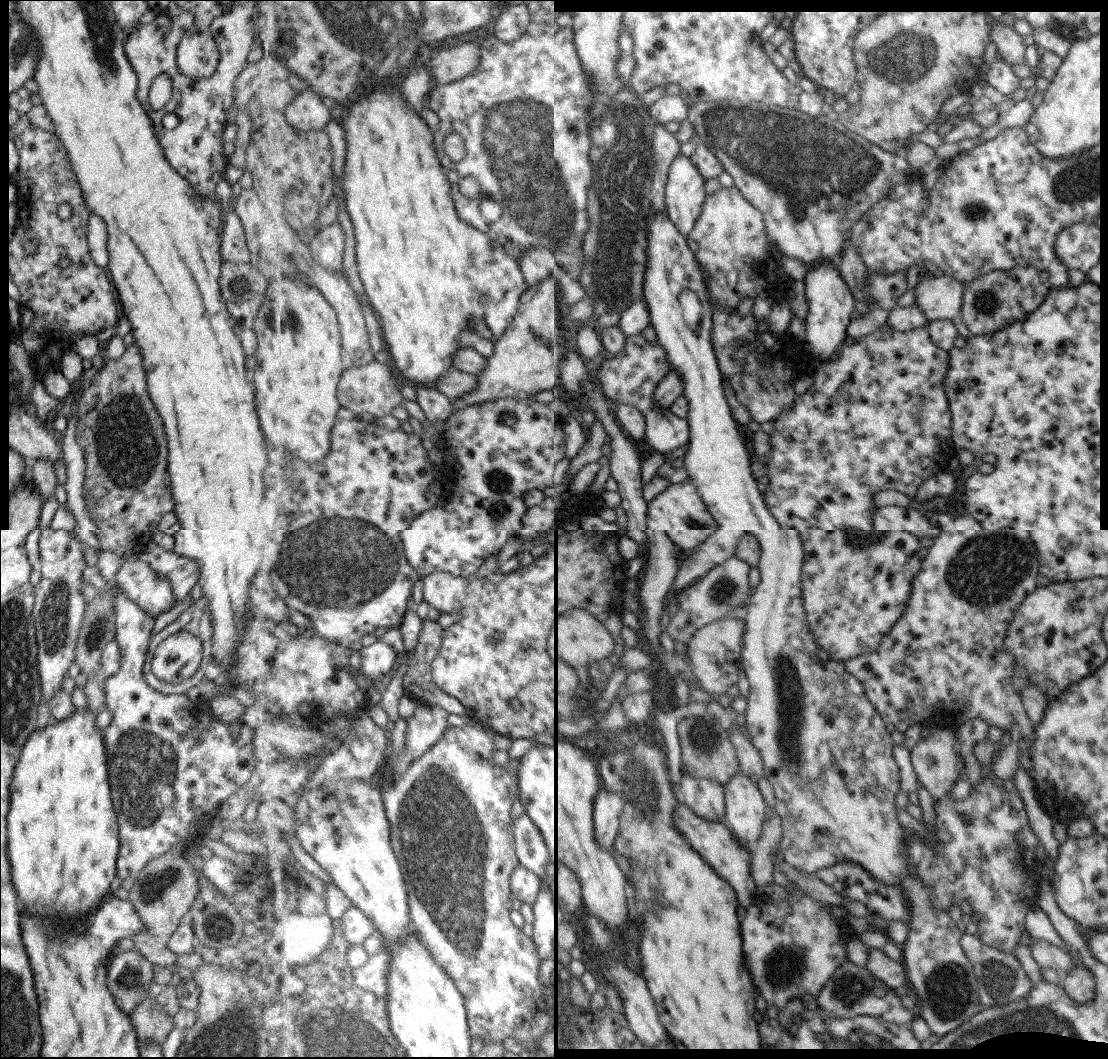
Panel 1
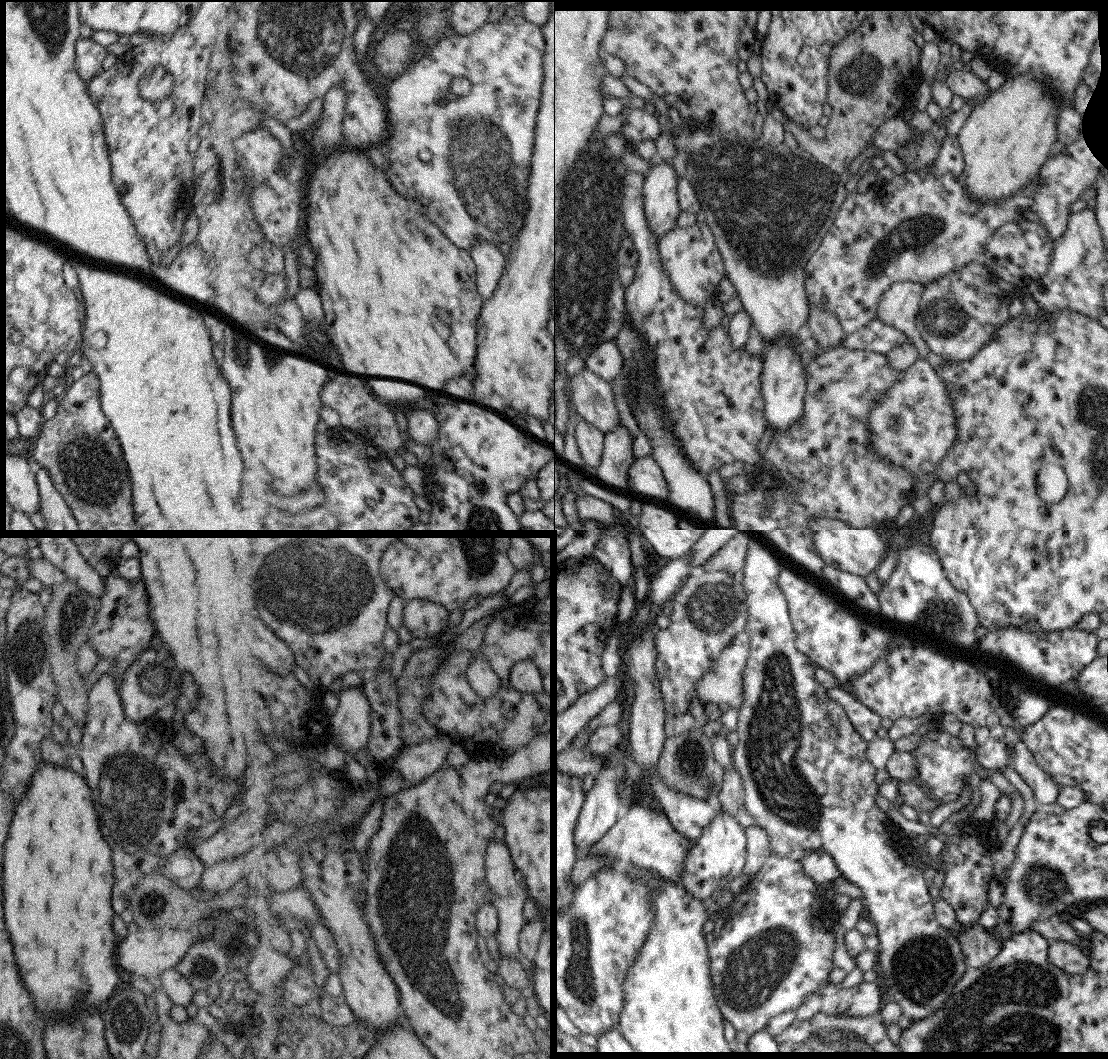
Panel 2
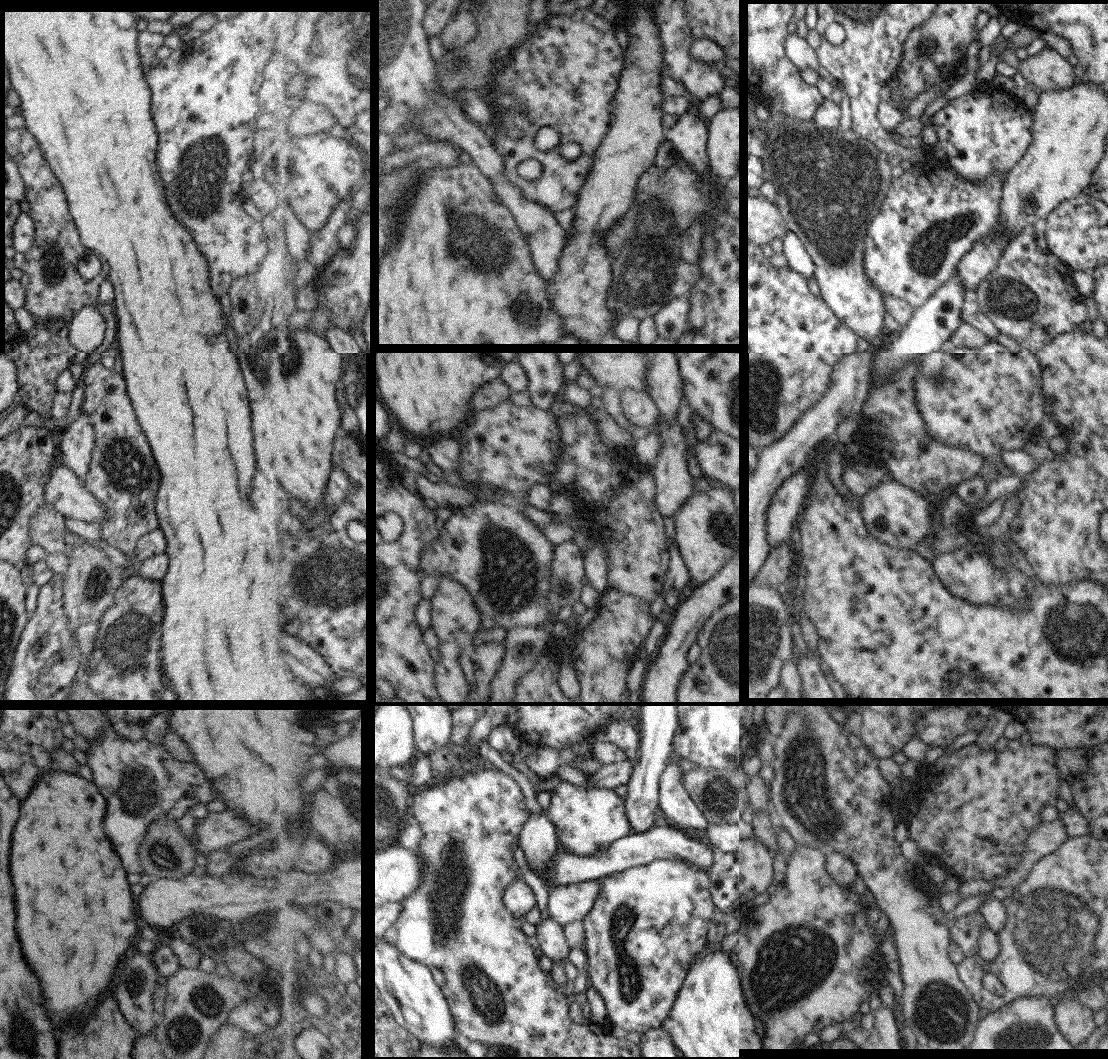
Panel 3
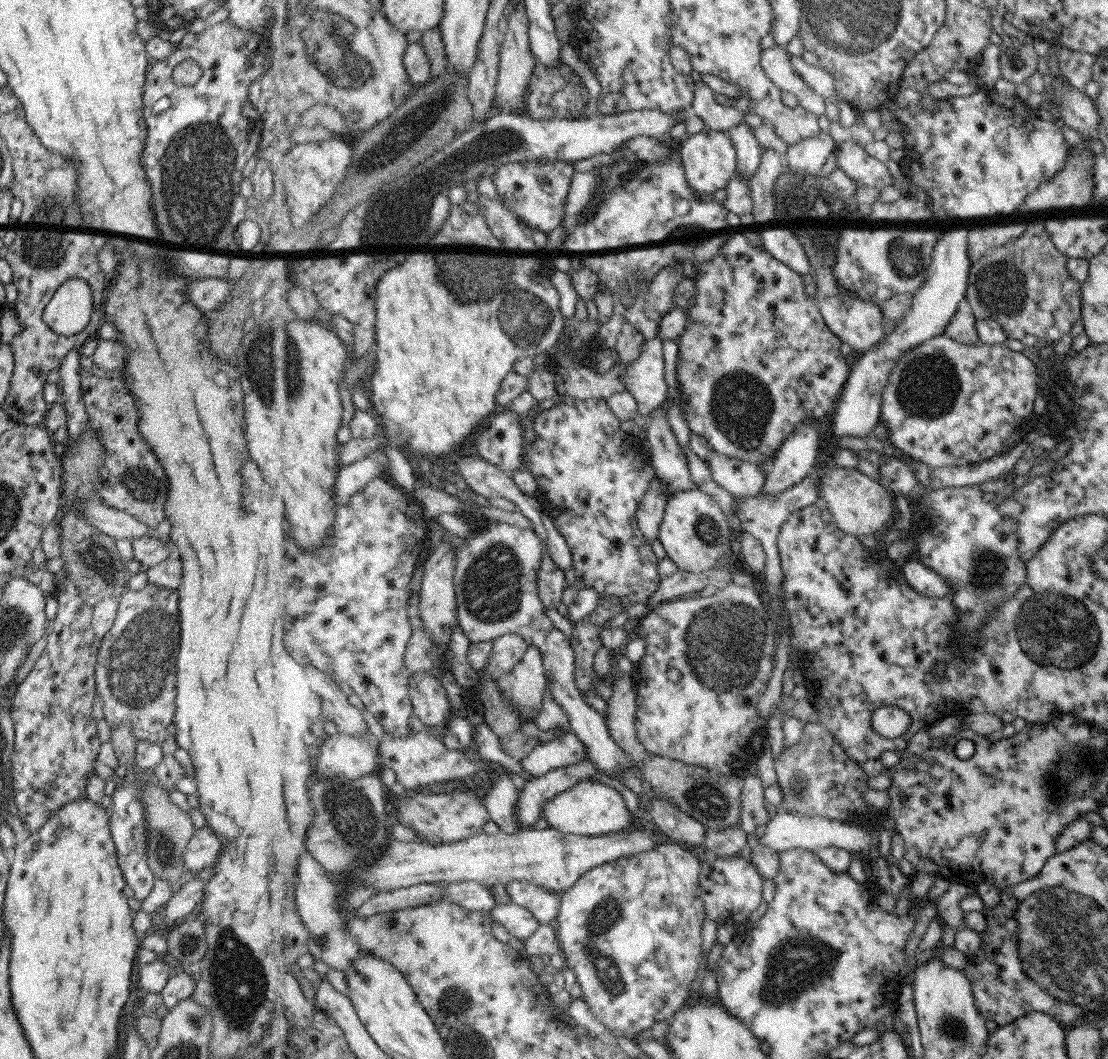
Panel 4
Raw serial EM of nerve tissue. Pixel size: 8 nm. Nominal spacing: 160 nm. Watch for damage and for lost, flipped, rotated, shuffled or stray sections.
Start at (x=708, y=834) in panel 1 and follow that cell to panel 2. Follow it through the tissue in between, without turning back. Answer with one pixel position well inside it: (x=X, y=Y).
(x=649, y=838)

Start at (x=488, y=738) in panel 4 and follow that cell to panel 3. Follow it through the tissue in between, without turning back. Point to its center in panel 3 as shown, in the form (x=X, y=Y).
(x=589, y=820)

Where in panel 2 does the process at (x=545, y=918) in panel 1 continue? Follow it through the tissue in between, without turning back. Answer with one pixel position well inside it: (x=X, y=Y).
(x=508, y=898)

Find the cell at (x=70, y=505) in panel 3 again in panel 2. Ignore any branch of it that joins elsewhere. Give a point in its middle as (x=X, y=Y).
(x=11, y=474)

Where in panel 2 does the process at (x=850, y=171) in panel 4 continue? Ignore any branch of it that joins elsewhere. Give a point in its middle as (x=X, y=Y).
(x=806, y=21)

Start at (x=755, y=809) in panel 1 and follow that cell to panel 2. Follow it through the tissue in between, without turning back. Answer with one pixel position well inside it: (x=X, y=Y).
(x=719, y=855)

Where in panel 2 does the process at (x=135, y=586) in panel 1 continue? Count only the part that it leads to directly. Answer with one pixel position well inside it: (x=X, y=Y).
(x=57, y=549)

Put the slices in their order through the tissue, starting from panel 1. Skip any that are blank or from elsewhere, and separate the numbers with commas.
1, 2, 3, 4

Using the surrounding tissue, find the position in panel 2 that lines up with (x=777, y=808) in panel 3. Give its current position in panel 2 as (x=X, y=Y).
(x=746, y=789)

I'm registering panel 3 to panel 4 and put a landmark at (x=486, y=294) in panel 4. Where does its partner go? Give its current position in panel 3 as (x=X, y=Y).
(x=487, y=294)

